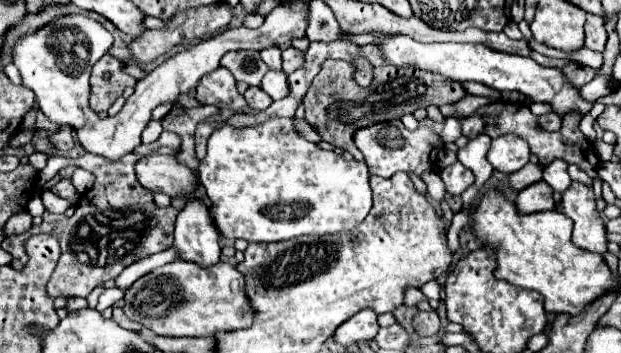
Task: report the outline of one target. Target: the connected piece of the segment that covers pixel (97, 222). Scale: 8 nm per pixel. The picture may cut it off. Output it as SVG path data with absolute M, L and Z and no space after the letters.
M85 154L81 158L55 155L48 158L46 167L37 177L37 187L43 186L63 168L74 165L87 168L95 174L95 184L87 190L75 208L71 218L63 214L43 214L43 224L35 226L39 232L51 232L61 242L61 262L57 264L49 284L49 298L89 296L91 290L107 280L113 280L129 264L167 250L173 240L173 226L179 214L177 208L159 208L153 202L153 192L143 188L135 178L135 164L143 156L127 154L119 164L107 164L101 156Z

